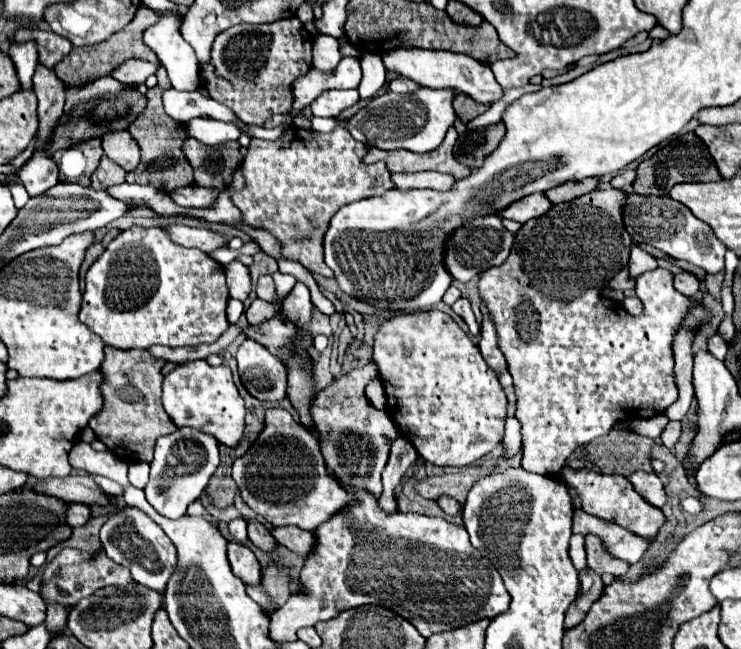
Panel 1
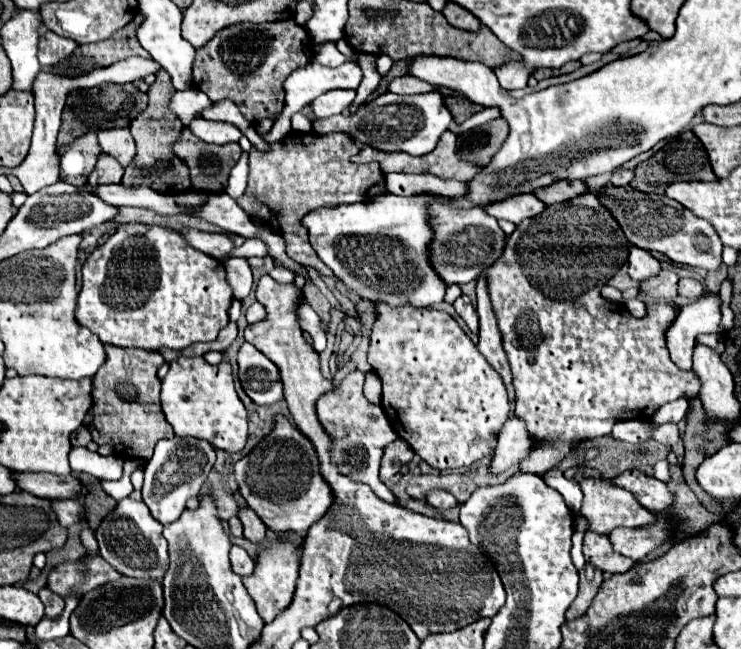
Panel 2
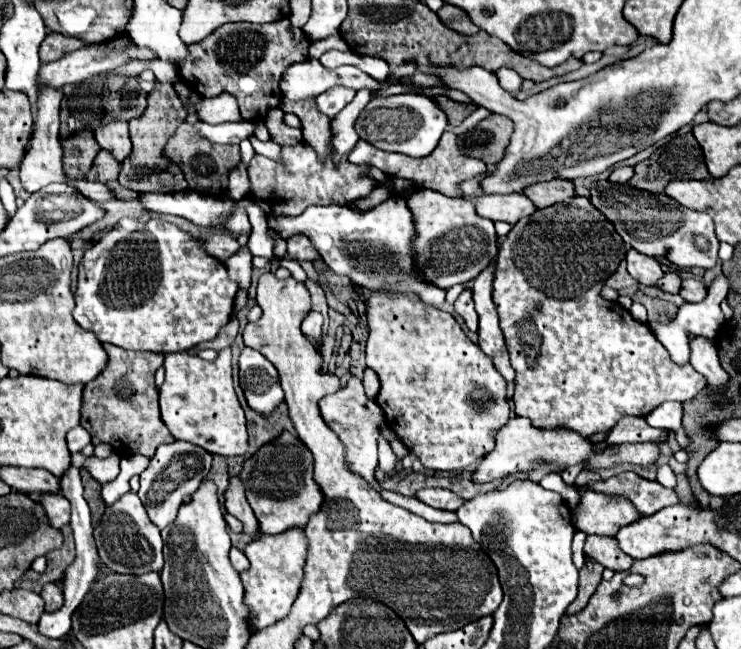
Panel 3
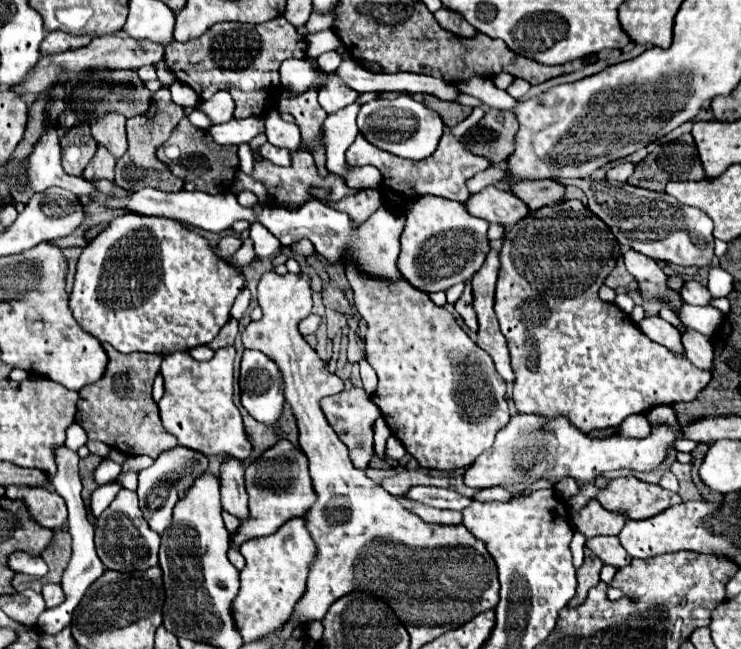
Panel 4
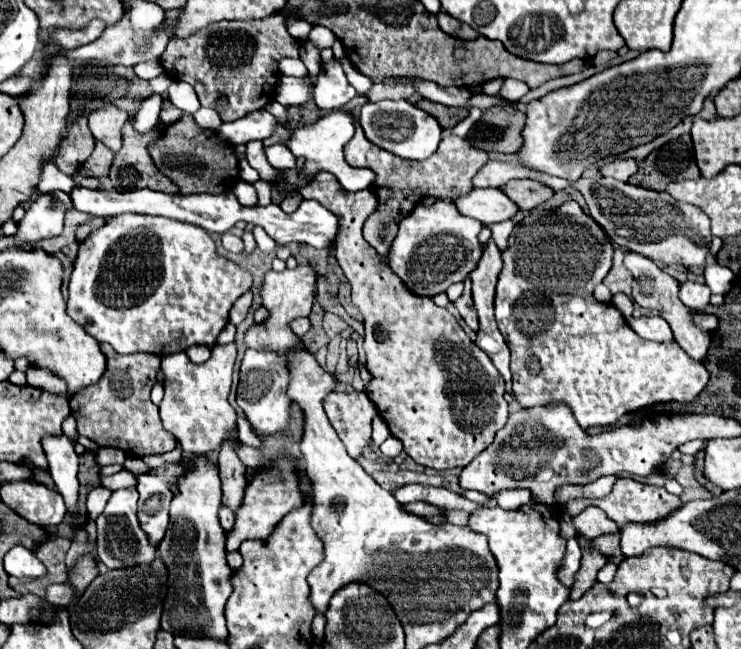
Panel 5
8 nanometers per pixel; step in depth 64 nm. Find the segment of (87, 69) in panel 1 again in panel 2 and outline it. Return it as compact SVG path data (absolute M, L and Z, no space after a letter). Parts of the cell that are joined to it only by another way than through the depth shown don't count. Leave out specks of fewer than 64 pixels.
M140 14L128 26L124 26L120 32L116 32L116 36L110 36L104 42L86 44L86 46L76 48L76 52L70 56L72 66L76 66L76 62L80 58L90 58L98 68L106 68L106 66L110 66L118 60L130 58L130 56L150 58L150 54L136 40L136 26L138 24L140 24Z

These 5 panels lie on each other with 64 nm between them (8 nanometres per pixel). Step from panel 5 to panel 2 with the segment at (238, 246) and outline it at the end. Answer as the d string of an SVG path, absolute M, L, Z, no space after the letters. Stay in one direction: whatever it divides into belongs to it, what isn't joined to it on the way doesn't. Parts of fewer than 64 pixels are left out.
M184 230L182 234L188 240L188 244L192 244L194 248L198 248L200 252L204 252L208 256L214 256L216 260L226 258L234 248L234 242L222 232L220 234L206 234L200 230Z

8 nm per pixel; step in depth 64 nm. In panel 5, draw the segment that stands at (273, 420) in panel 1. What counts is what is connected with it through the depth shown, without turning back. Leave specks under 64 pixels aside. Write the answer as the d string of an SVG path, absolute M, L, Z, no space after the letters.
M278 456L270 468L258 470L254 480L244 490L242 506L236 510L236 520L232 526L232 532L226 532L226 550L234 552L244 540L258 538L264 540L272 534L274 526L290 512L300 508L304 502L300 486L298 486L298 474L296 474L296 460L290 456Z

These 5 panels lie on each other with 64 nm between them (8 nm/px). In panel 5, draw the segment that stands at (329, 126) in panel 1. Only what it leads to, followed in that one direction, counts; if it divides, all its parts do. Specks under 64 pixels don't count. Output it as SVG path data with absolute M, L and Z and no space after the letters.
M384 100L376 104L364 104L360 112L360 126L364 128L366 138L372 140L376 146L408 160L426 160L428 156L432 156L440 144L442 134L442 128L436 118L406 100Z

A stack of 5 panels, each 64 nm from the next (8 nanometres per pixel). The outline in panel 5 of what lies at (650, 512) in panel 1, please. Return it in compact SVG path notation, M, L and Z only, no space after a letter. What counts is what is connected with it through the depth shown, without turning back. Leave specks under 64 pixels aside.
M588 506L582 514L578 514L574 518L574 526L578 534L586 536L588 540L594 540L602 534L614 534L618 530L618 526L596 506Z

